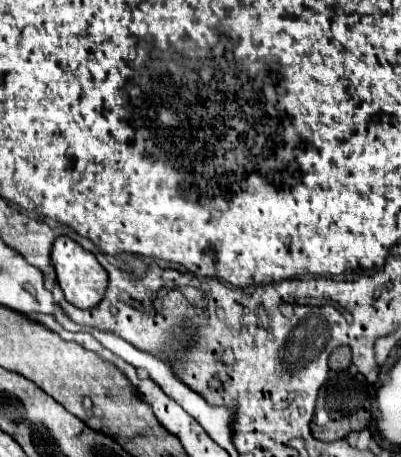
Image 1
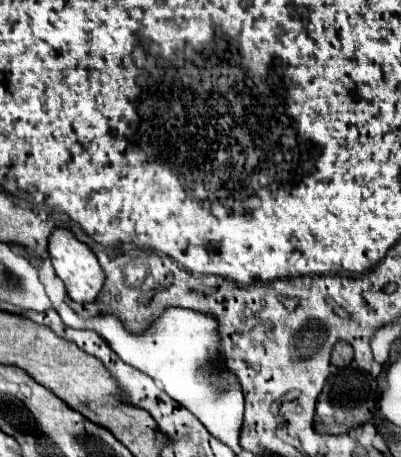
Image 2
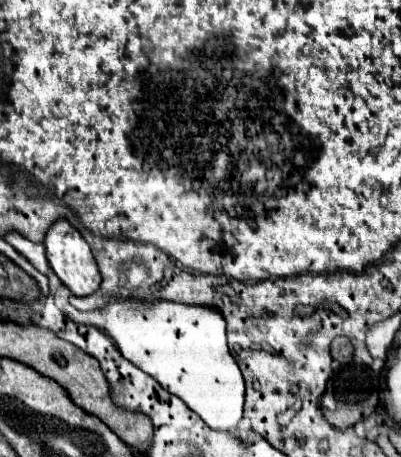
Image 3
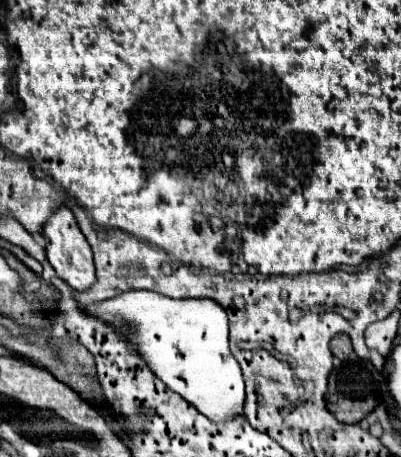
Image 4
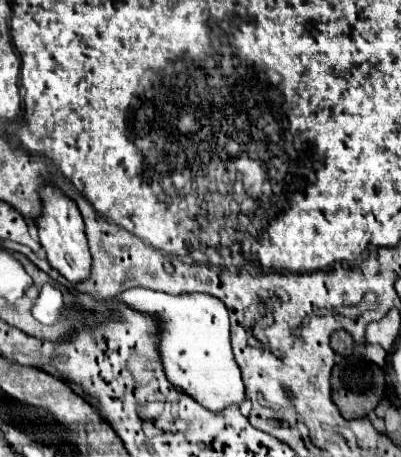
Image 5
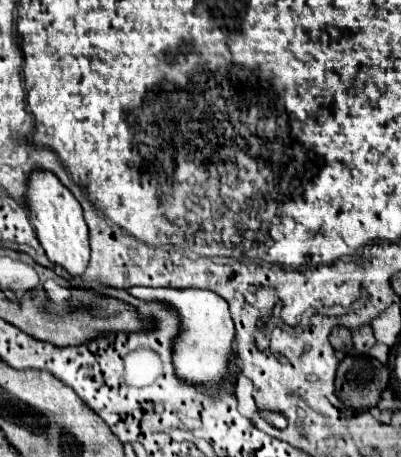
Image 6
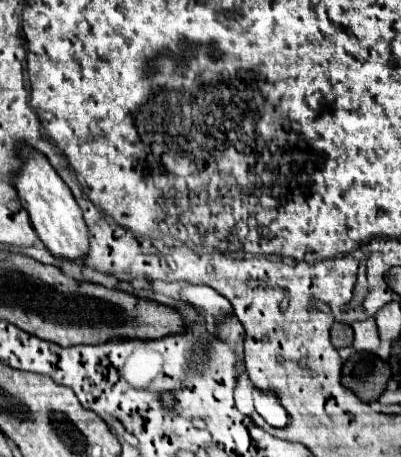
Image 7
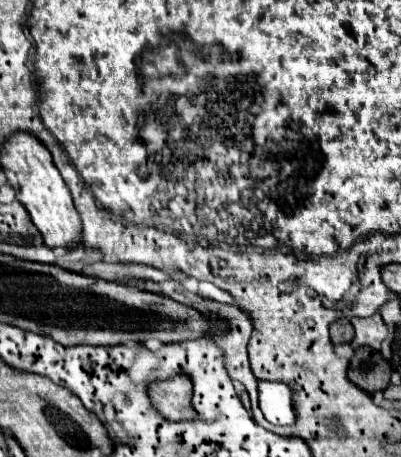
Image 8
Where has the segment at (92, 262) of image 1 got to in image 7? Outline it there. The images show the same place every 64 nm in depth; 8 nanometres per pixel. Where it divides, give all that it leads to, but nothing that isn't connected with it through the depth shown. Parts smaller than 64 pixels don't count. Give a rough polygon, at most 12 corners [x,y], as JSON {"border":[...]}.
{"border":[[32,148],[16,190],[52,256],[84,264],[88,228],[70,188]]}

